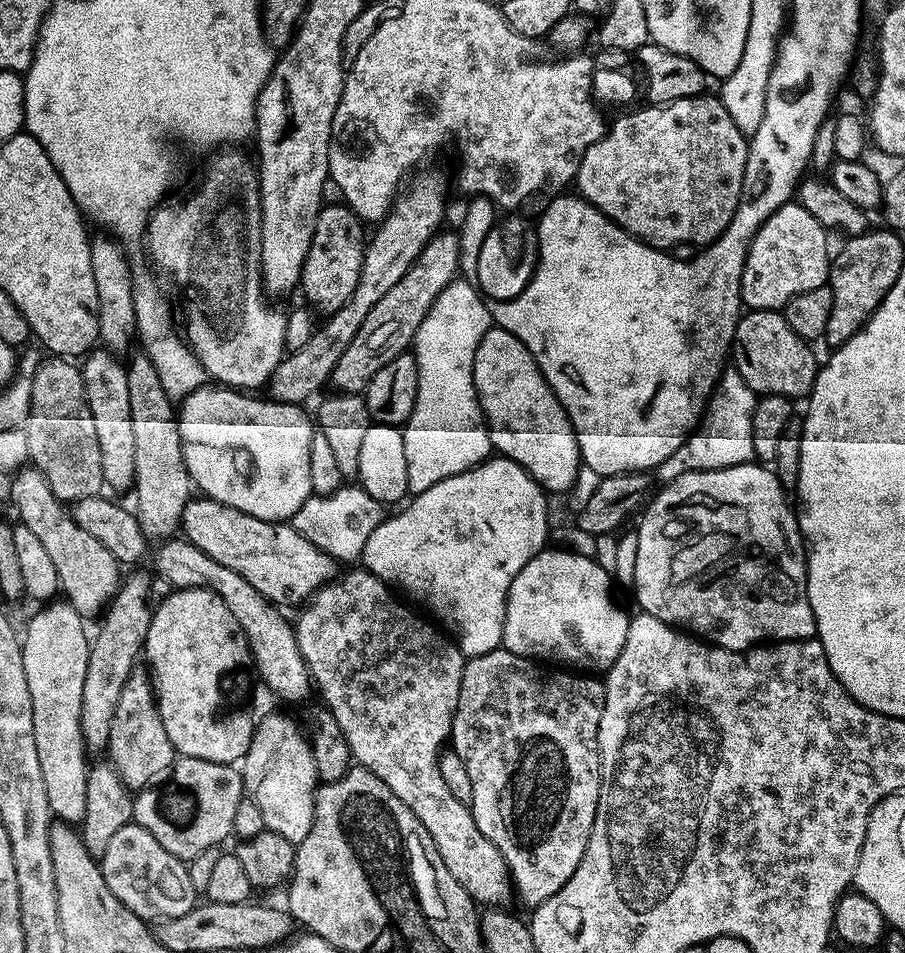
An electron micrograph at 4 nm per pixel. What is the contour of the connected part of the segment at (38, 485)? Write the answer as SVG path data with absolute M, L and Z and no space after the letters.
M25 466L17 471L11 480L12 504L20 515L19 523L24 524L26 530L31 530L35 537L40 539L48 557L54 561L63 599L74 606L78 615L85 618L96 615L99 617L102 609L112 603L113 596L120 588L122 565L106 546L102 546L102 542L98 542L98 538L93 538L87 530L78 526L78 522L74 522L65 501L58 499L54 490L50 490L38 469Z

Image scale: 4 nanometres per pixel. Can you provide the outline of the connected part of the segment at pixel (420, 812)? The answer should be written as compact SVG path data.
M363 566L356 567L353 572L348 572L345 576L343 573L339 578L331 580L330 583L323 584L303 605L302 611L304 613L298 618L295 617L294 620L298 650L306 662L308 672L312 675L315 691L318 693L318 696L320 692L321 698L319 697L319 699L322 701L323 707L330 709L338 722L338 726L342 726L342 734L346 734L346 742L352 751L353 761L359 767L370 770L370 774L382 778L382 782L386 782L388 789L394 794L398 794L398 798L402 798L402 802L406 802L406 806L410 806L410 810L420 819L422 826L426 826L430 838L434 838L434 846L438 850L438 854L442 854L442 862L446 862L446 870L450 870L450 874L454 874L454 878L458 878L460 885L471 894L477 905L507 905L507 900L511 901L514 896L512 873L509 872L506 862L498 850L498 846L494 846L494 842L490 842L490 838L486 838L486 834L482 834L482 830L478 830L478 826L472 817L471 807L463 804L458 798L454 798L454 794L450 794L446 781L442 778L442 770L438 770L442 746L449 743L452 735L452 719L458 706L458 690L462 690L462 674L464 673L466 657L460 651L458 645L456 645L455 639L445 635L435 623L432 623L433 625L427 624L418 613L411 612L404 604L399 604L392 597L394 592L389 585L368 571L367 568Z

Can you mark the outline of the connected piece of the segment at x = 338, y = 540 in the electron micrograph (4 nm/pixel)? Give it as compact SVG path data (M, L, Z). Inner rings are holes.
M341 486L325 496L315 494L309 496L292 515L290 523L294 530L298 530L298 534L302 534L302 538L306 538L306 542L314 542L314 546L330 554L330 558L344 562L344 560L359 561L363 557L370 534L378 530L378 526L385 518L385 505L370 498L370 494L366 494L364 488Z

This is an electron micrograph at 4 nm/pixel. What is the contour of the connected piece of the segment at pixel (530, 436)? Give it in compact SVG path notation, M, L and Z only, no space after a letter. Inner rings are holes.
M489 328L474 354L472 381L493 449L518 462L544 487L545 493L567 493L582 466L578 438L562 402L558 402L530 350L505 328Z

